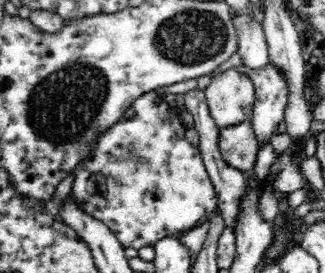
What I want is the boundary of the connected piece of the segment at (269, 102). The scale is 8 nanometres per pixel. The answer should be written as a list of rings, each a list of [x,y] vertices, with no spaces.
[[[269,61],[260,69],[240,65],[234,67],[249,75],[256,91],[250,123],[256,133],[258,145],[262,146],[276,134],[278,124],[282,122],[288,106],[288,81],[284,73]]]

